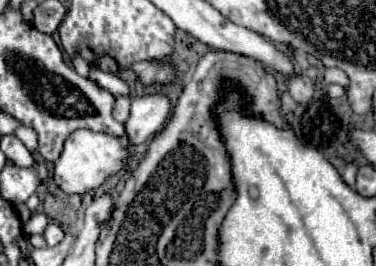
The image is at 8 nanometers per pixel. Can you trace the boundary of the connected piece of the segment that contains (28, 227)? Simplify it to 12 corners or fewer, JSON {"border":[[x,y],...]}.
{"border":[[36,212],[26,224],[26,234],[42,234],[48,224],[44,212]]}

